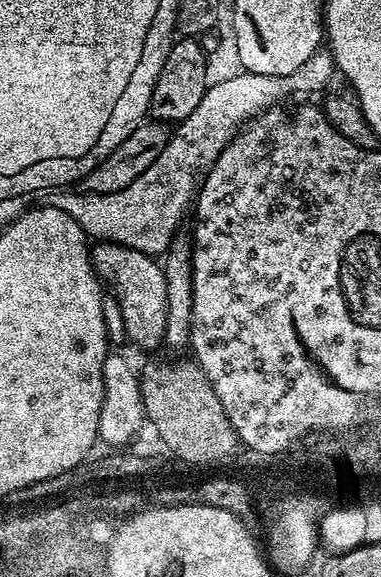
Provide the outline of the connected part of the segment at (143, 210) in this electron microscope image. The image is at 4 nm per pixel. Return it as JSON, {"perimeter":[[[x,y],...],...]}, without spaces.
{"perimeter":[[[320,50],[311,58],[304,62],[300,70],[293,71],[288,75],[268,75],[252,74],[245,70],[239,71],[239,76],[230,76],[227,80],[222,80],[219,84],[211,83],[206,89],[204,98],[200,98],[200,106],[188,114],[186,120],[181,121],[171,131],[170,140],[160,151],[160,156],[156,162],[140,174],[131,185],[125,186],[116,193],[98,194],[76,190],[51,190],[45,193],[44,204],[54,207],[56,210],[64,210],[64,214],[76,218],[80,230],[84,230],[87,237],[94,242],[105,242],[107,244],[119,244],[128,246],[132,250],[140,250],[144,254],[158,258],[169,249],[173,238],[183,227],[182,219],[186,212],[191,211],[192,201],[197,197],[200,187],[200,177],[209,172],[211,166],[216,162],[216,158],[230,145],[231,140],[238,135],[240,129],[246,121],[251,119],[259,110],[267,106],[278,106],[292,94],[308,94],[310,92],[320,92],[326,89],[332,82],[338,71],[335,66],[334,56],[328,50]]]}

